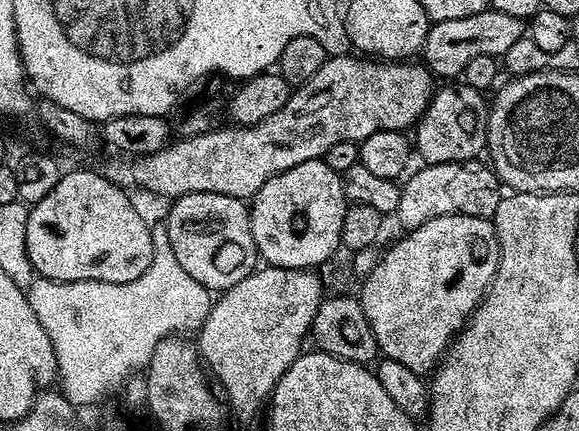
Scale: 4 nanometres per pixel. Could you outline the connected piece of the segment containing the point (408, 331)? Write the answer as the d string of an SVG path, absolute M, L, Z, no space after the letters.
M458 212L429 219L429 223L421 223L421 227L404 232L402 236L400 241L382 251L370 273L362 278L363 290L358 290L357 296L379 344L380 354L420 375L427 375L443 360L448 345L458 337L460 329L471 318L471 312L487 294L499 266L501 246L494 220Z

